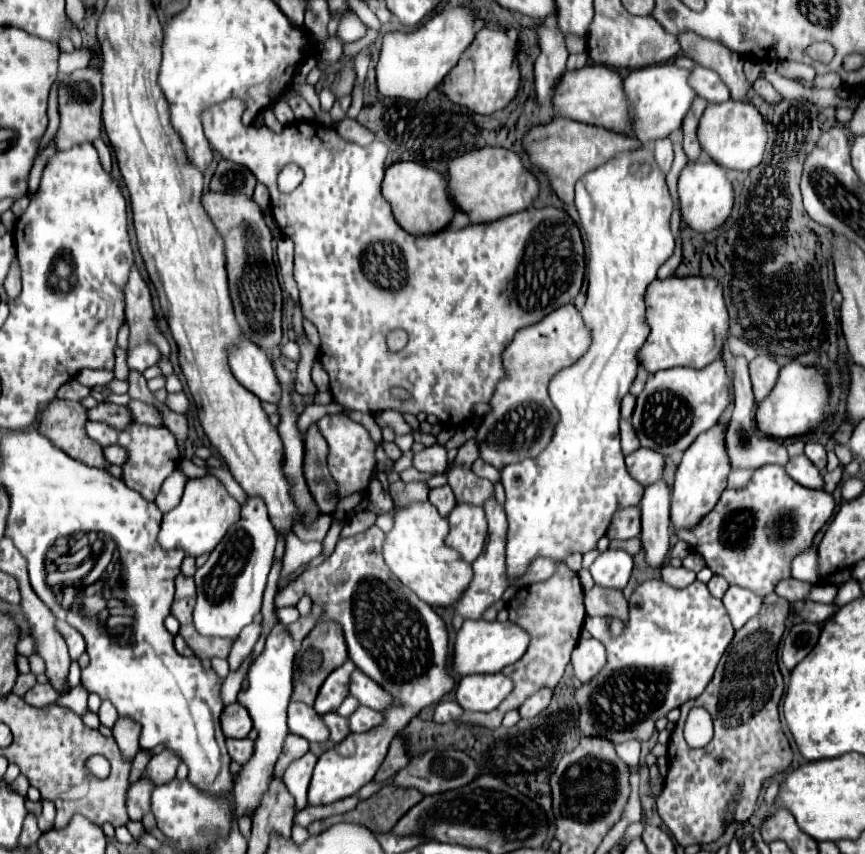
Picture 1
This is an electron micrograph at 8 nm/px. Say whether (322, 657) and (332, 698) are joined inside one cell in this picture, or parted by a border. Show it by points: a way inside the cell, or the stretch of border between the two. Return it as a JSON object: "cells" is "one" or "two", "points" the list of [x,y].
{"cells":"two","points":[[313,706],[324,680],[349,659]]}

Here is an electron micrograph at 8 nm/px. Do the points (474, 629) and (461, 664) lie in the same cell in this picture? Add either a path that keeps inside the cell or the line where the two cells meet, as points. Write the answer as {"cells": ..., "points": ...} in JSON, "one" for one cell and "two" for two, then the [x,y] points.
{"cells":"one","points":[[464,646]]}

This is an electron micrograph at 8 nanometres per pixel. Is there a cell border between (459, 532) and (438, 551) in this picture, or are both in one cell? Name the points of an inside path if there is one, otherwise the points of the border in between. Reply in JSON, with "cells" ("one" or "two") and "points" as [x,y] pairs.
{"cells":"two","points":[[447,517],[449,532],[445,543],[450,548],[455,548],[466,562],[471,563]]}

